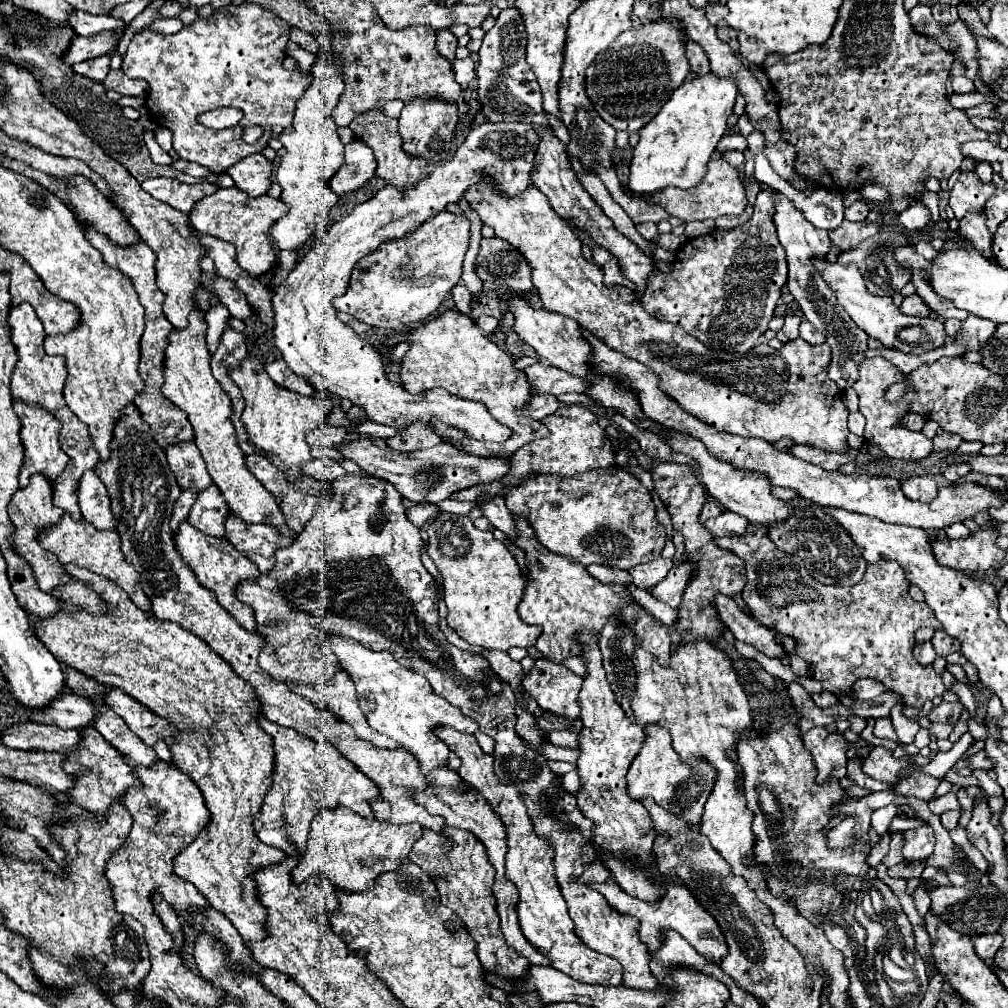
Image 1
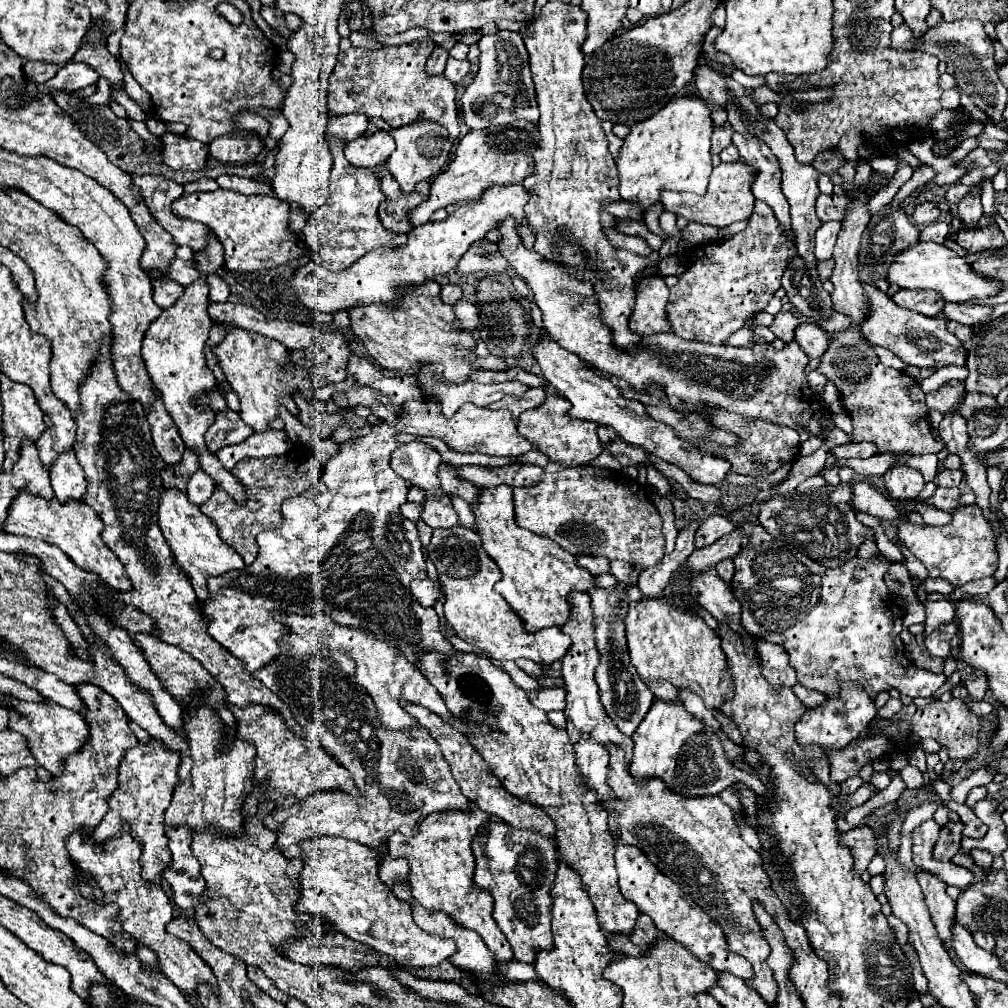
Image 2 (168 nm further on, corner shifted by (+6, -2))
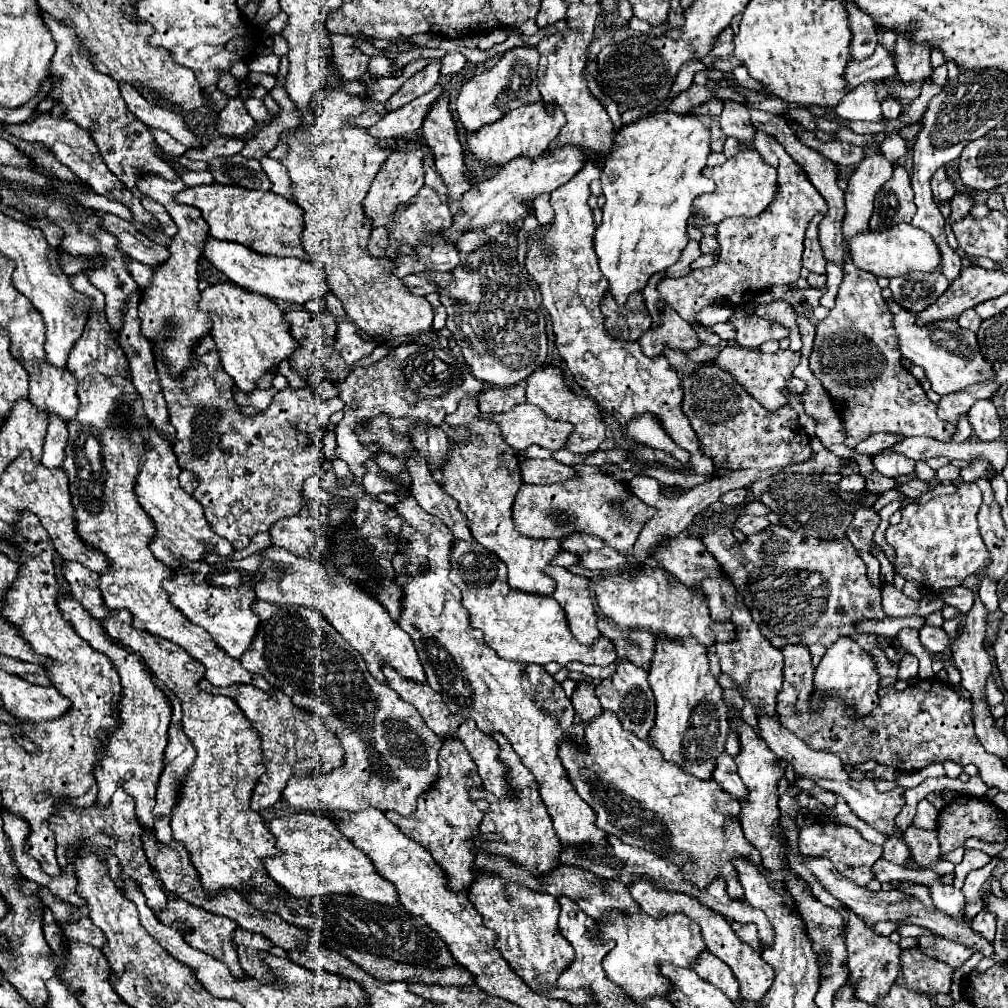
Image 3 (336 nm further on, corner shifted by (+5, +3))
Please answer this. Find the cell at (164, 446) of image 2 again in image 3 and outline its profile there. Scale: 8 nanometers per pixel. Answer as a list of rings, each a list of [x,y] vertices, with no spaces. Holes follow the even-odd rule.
[[[131,295],[129,297],[129,303],[125,303],[125,315],[123,315],[123,327],[121,327],[121,335],[117,337],[121,349],[125,351],[125,357],[129,361],[129,367],[131,367],[131,379],[133,379],[133,385],[135,389],[141,393],[141,399],[145,403],[145,413],[147,417],[151,419],[151,423],[155,427],[159,427],[163,433],[169,435],[169,439],[173,437],[175,429],[173,425],[169,423],[169,415],[167,415],[167,403],[161,395],[161,385],[159,385],[159,377],[157,377],[157,371],[155,371],[155,359],[153,359],[153,349],[151,349],[151,343],[141,335],[141,321],[137,317],[137,305],[139,305],[139,295]]]

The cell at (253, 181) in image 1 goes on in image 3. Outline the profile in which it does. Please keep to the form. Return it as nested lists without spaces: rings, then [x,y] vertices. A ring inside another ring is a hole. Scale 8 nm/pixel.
[[[229,97],[229,103],[219,113],[217,129],[225,137],[241,137],[253,129],[255,121],[247,113],[241,97]]]

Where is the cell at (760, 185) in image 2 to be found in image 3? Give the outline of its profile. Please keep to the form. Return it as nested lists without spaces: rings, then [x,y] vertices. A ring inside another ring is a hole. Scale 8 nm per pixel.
[[[725,101],[723,113],[721,113],[721,129],[725,135],[737,137],[741,143],[751,147],[755,127],[753,127],[753,123],[749,123],[749,111],[747,111],[745,103]]]

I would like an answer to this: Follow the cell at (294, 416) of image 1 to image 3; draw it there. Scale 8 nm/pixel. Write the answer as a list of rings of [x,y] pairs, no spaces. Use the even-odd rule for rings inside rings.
[[[225,281],[203,289],[199,307],[211,315],[209,335],[217,345],[221,365],[243,393],[251,393],[257,379],[265,375],[267,369],[279,365],[297,349],[297,341],[291,339],[283,311],[269,297],[249,293],[239,285]]]

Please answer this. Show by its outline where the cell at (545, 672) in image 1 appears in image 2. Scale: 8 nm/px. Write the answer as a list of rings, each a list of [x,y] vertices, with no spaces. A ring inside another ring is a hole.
[[[556,686],[556,688],[540,688],[534,692],[528,692],[528,700],[536,704],[536,708],[550,712],[550,710],[564,710],[566,706],[566,688]]]

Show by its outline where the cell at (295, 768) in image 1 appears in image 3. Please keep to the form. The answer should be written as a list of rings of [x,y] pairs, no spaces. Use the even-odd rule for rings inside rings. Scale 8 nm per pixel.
[[[201,679],[199,683],[201,689],[215,693],[215,695],[229,695],[233,697],[233,701],[239,705],[239,709],[245,713],[245,717],[249,721],[253,721],[253,727],[259,731],[261,737],[261,751],[263,751],[263,763],[267,767],[267,771],[257,779],[257,785],[253,789],[251,795],[251,809],[253,811],[263,811],[273,807],[279,797],[281,791],[285,789],[291,773],[293,773],[293,765],[297,759],[303,759],[305,755],[315,755],[319,753],[323,757],[323,765],[321,771],[331,771],[333,767],[339,767],[343,761],[343,749],[337,737],[331,735],[331,731],[325,729],[323,721],[313,715],[311,711],[305,709],[297,709],[293,705],[293,701],[279,689],[275,689],[271,695],[253,687],[253,685],[233,685],[233,687],[213,687],[207,679]]]

